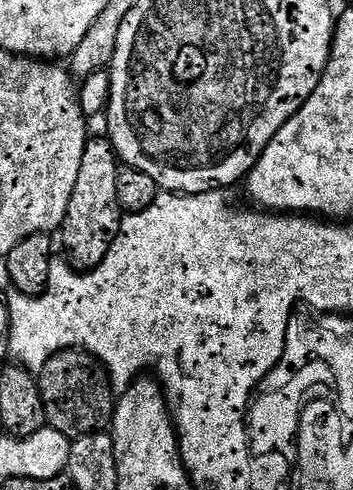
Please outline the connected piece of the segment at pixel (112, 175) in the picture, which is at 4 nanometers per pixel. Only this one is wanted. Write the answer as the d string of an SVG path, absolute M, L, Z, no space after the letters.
M89 148L82 156L82 168L78 170L78 184L70 200L70 208L64 217L62 235L67 261L81 272L96 269L106 260L116 237L120 235L122 211L118 200L118 155L115 150Z

